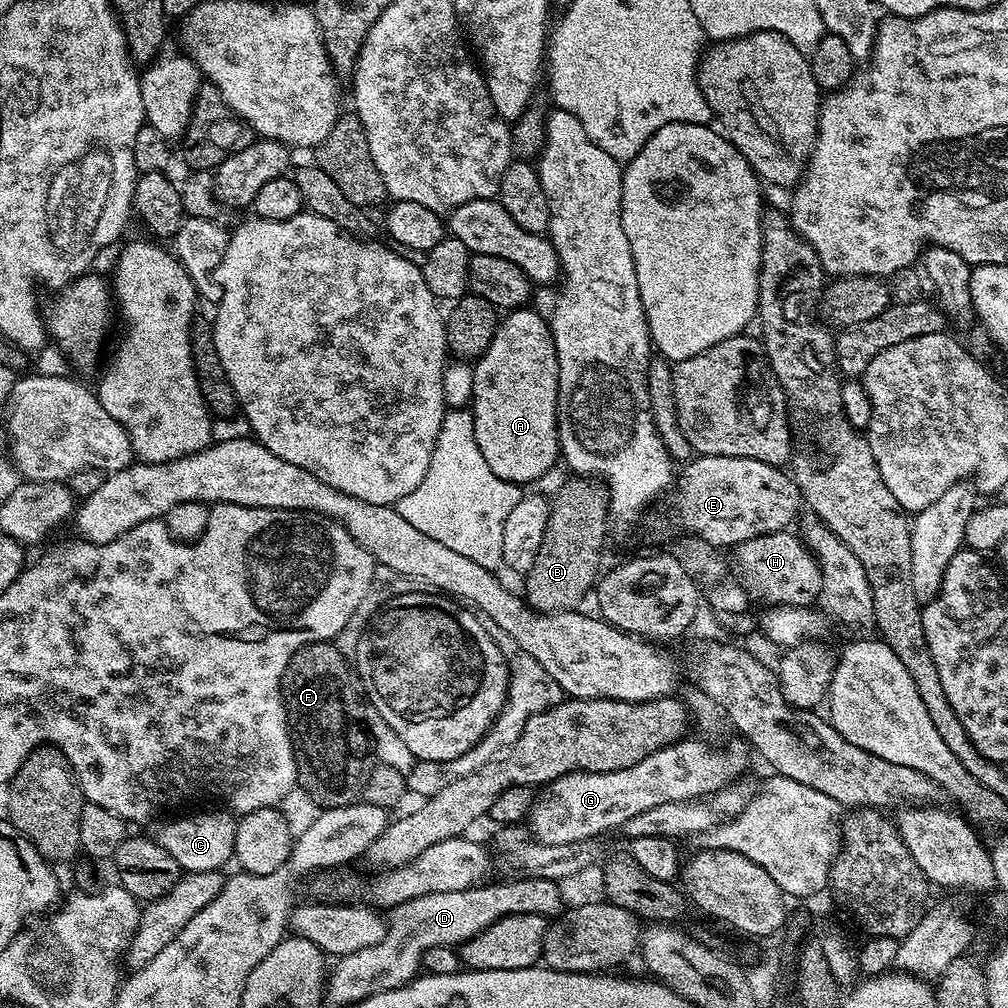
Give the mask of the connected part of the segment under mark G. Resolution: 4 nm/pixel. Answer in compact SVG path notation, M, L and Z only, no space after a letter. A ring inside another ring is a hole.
M735 738L725 748L711 748L700 740L690 739L669 744L628 769L570 772L553 780L537 795L526 817L531 835L539 843L550 846L588 842L593 839L591 836L600 836L611 828L619 829L630 818L654 806L683 804L685 800L715 794L739 781L736 779L747 770L750 748L743 739Z

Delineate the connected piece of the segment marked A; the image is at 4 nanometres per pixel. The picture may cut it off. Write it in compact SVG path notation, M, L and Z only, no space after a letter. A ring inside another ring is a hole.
M525 306L509 311L499 321L489 348L475 361L472 370L474 374L474 390L472 391L470 405L470 411L474 418L474 438L478 442L478 450L482 450L482 458L486 458L486 466L490 466L490 470L494 470L494 474L498 474L498 478L521 486L527 486L531 480L536 480L539 476L546 475L555 466L556 460L558 464L558 457L561 455L560 435L556 429L556 403L558 402L558 358L556 357L556 347L554 346L554 338L552 337L549 321L545 317L543 320L538 313L531 312L530 309L531 307Z

